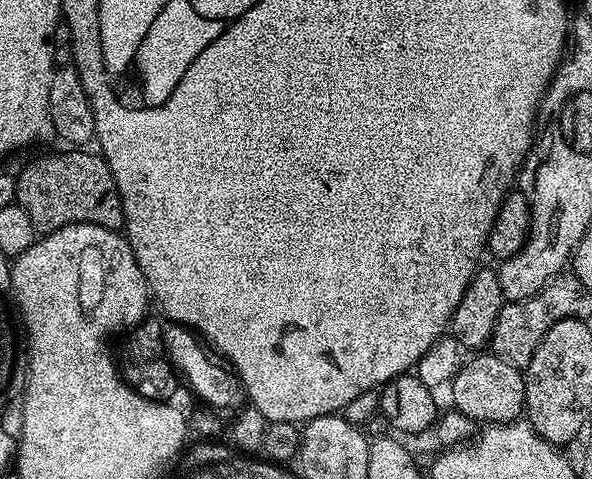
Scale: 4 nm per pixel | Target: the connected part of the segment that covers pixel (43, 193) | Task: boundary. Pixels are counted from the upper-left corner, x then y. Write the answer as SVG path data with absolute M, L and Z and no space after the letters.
M80 147L68 152L72 153L40 157L24 170L19 170L16 204L24 208L26 215L30 215L34 227L41 234L61 229L63 225L97 225L103 229L123 230L122 199L107 161L99 152L84 153L88 151Z

